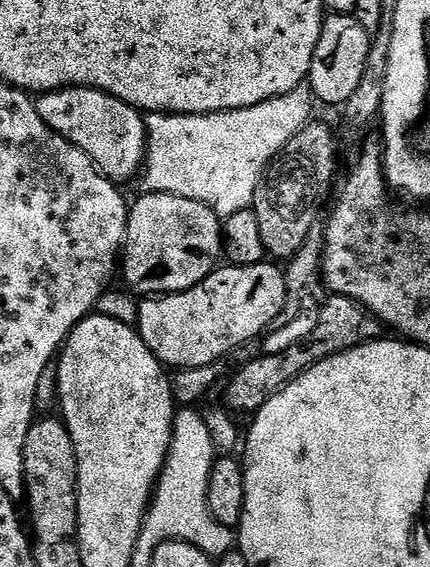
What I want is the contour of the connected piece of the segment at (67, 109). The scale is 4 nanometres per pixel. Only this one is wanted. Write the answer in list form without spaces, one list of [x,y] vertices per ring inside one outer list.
[[[63,87],[60,91],[44,91],[35,99],[41,121],[49,125],[61,137],[68,139],[94,161],[95,166],[116,185],[124,185],[143,170],[147,158],[147,120],[144,112],[131,107],[125,101],[92,87]]]

